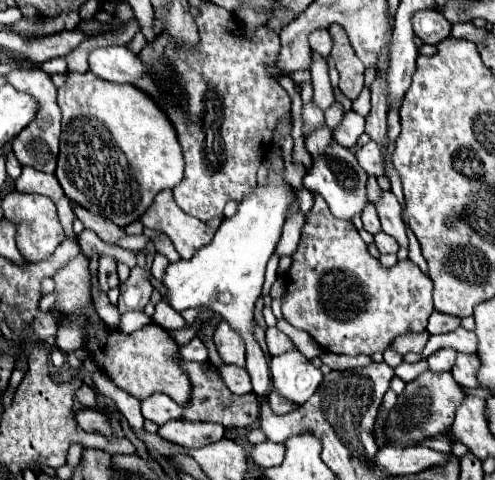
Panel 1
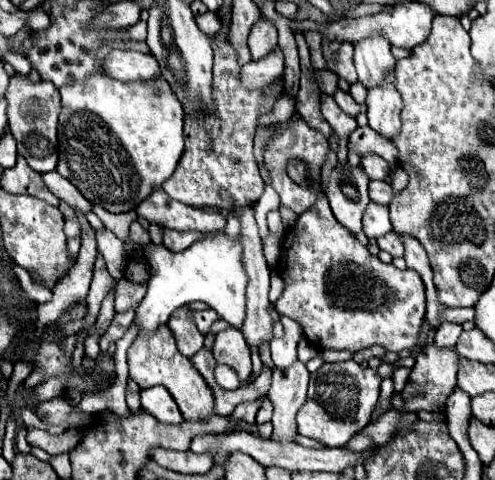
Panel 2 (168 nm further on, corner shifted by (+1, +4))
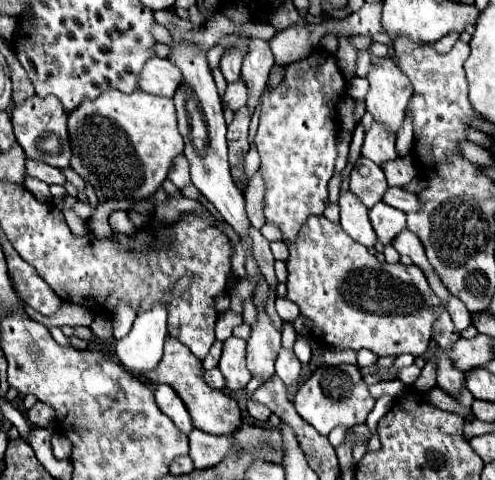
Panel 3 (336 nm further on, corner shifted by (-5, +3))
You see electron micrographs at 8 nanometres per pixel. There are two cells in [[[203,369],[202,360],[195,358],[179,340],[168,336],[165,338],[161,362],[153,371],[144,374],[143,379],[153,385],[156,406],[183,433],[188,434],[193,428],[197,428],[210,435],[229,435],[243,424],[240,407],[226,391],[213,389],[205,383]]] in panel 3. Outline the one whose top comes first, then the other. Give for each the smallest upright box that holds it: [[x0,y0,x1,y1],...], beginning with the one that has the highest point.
[[143,336,243,435],[153,384,194,434]]

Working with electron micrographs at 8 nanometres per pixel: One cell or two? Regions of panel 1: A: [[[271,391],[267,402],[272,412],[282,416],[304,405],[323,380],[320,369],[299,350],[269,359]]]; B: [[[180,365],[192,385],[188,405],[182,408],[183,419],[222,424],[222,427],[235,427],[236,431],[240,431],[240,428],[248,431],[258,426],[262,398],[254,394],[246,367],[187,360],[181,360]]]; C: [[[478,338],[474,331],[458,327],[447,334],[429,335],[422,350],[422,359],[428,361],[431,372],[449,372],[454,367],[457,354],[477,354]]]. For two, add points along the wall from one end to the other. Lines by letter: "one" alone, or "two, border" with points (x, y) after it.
A: two, border (271, 391), (274, 390), (296, 407)
B: two, border (215, 365), (217, 374), (222, 382), (233, 393), (239, 395), (252, 391)
C: two, border (458, 353), (453, 347), (447, 346), (434, 351), (426, 359)

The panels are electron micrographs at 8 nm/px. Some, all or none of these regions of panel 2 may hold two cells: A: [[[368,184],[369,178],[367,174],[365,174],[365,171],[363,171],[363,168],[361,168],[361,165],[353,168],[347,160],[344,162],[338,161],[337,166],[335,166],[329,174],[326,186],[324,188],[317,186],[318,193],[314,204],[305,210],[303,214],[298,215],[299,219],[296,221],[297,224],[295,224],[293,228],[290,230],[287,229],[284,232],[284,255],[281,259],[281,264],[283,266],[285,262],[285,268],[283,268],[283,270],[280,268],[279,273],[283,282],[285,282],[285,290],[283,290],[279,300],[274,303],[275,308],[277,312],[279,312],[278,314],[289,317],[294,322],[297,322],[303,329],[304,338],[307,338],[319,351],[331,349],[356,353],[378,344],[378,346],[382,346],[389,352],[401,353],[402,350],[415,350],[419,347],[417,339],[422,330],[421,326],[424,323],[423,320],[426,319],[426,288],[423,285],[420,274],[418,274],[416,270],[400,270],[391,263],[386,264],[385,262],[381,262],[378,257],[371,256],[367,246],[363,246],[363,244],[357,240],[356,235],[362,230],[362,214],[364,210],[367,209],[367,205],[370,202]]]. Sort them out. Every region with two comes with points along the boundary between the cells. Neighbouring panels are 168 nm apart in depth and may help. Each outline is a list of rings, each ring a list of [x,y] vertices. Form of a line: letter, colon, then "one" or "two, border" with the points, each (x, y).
A: two, border (323, 188), (323, 193), (334, 217), (355, 235)

